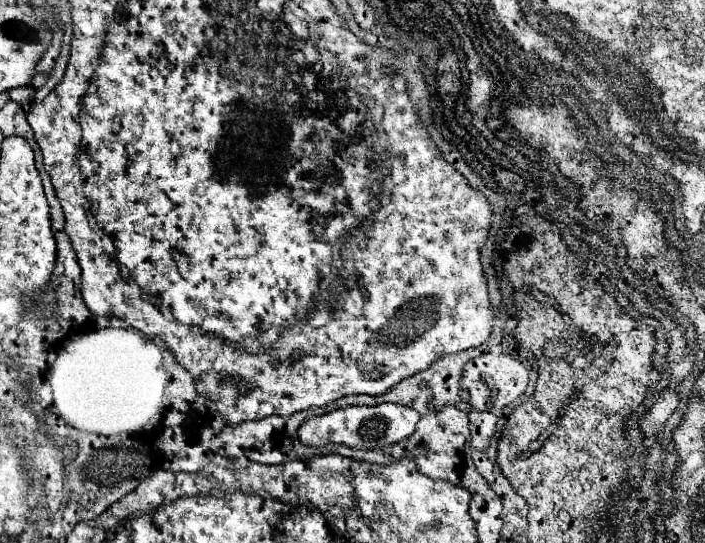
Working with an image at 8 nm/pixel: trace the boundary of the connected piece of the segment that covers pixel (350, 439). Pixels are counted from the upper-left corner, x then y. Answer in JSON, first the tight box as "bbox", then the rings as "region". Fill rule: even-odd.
{"bbox":[299,403,419,449],"region":[[[381,403],[375,407],[365,407],[365,405],[343,407],[327,415],[317,415],[307,419],[299,427],[299,441],[303,445],[313,445],[313,447],[323,447],[327,443],[343,443],[353,449],[383,449],[387,445],[407,439],[415,431],[417,421],[419,421],[419,413],[405,405]]]}

